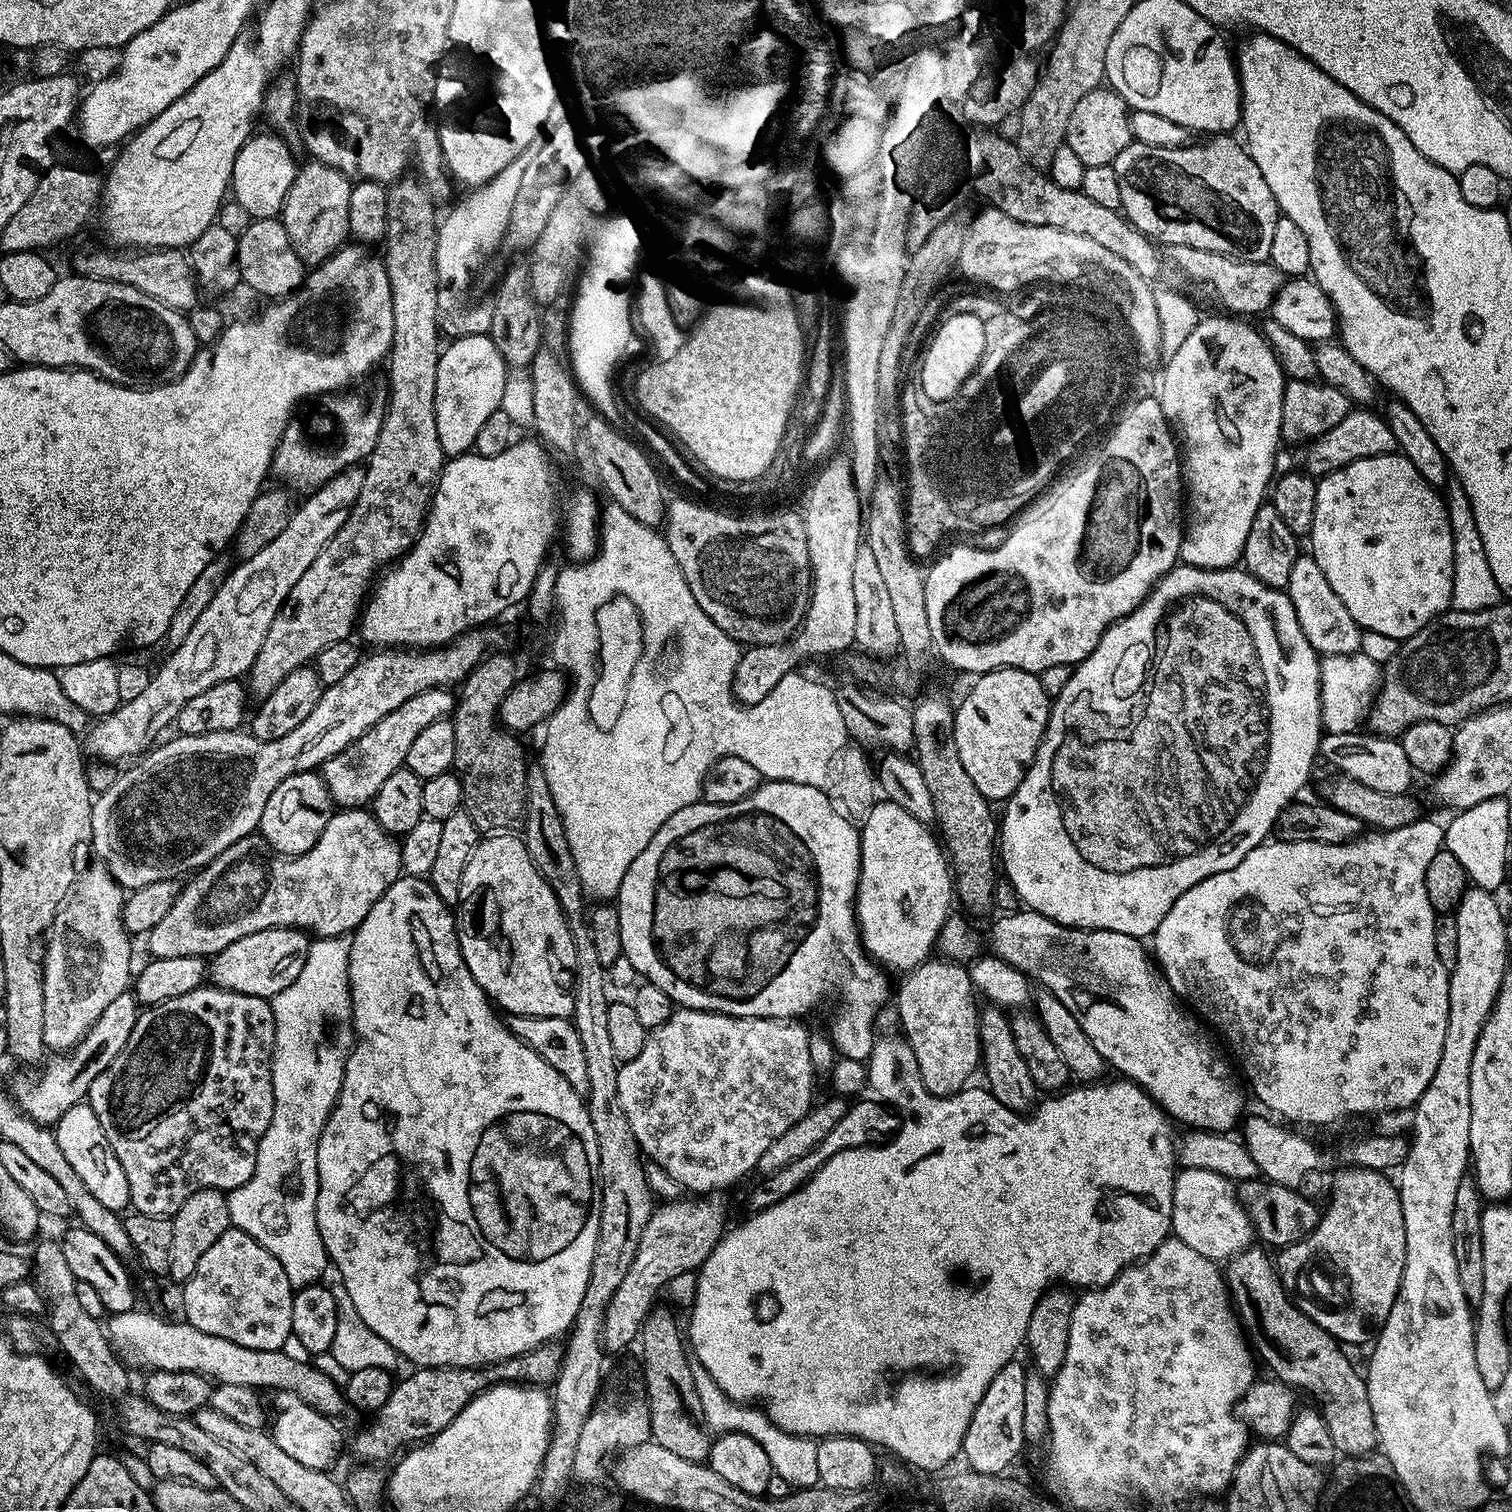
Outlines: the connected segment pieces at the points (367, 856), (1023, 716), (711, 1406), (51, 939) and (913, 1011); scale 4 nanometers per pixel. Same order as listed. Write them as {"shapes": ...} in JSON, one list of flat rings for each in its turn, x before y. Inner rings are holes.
{"shapes":[[[367,807,333,811,311,850,300,856,276,858,265,876,264,847,263,836,243,836,199,869,189,879,193,880,183,885,174,906,166,910,166,918,162,918,162,922,147,933,151,955,156,958,211,958,230,946,230,942,238,942,238,938,246,938,246,934,267,928,299,928,320,938,351,934,363,922,366,914,370,914,370,906,374,906,383,892,402,875,397,837,383,828]],[[996,668,993,672,985,672,975,677,976,685,964,696,964,701,955,705,954,742,958,746,958,758,962,758,962,766,966,766,966,774,974,781,974,786,982,790,989,802,1007,801,1009,796,1018,790,1019,778,1027,772,1036,758,1038,746,1044,740,1044,731,1048,728,1050,711,1050,692,1044,689,1039,675,1021,668]],[[693,1363,692,1373,694,1374,694,1390,698,1390,700,1418,709,1433,737,1432,754,1438,754,1442,758,1442,758,1446,762,1446,762,1450,766,1450,766,1458,770,1458,770,1466,774,1475,785,1480,789,1489,815,1488,820,1484,818,1450,815,1439,791,1436,789,1432,784,1432,770,1423,768,1415,759,1407,751,1404,739,1404,738,1401,732,1400,700,1364]],[[103,863,81,875,68,896,54,914,52,925,46,933,44,945,44,1047,52,1050,72,1050,99,1020,99,1015,110,1002,129,987,132,968,132,944,130,934,124,929,125,889,121,881,108,873]],[[929,958,920,964,918,967,913,968,911,972,903,977,904,980,900,984,900,989,895,989,894,1004,900,1009,900,1023,902,1025,903,1035,906,1037,908,1044,913,1048,914,1055,918,1060,918,1069,921,1071,921,1080,925,1082,926,1090,934,1096,953,1096,958,1091,961,1091,969,1083,968,1080,972,1075,977,1075,978,1069,981,1067,982,1061,980,1058,980,1014,972,1003,978,999,977,993,972,987,972,979,968,973,967,967,963,963,957,962,951,958]]]}

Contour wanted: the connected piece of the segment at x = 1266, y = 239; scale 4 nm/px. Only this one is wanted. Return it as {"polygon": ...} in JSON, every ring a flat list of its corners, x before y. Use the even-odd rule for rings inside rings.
{"polygon":[[1216,134,1205,139,1208,140,1205,144,1189,142,1183,148,1146,146,1135,142,1126,146,1112,163,1122,190,1120,208,1124,215,1139,232,1145,232,1160,246,1181,244,1223,256,1235,256,1238,260,1268,260,1274,228,1282,213,1276,207,1274,194,1270,194,1270,186,1266,186,1266,178,1262,178,1262,170,1258,170,1247,147,1234,137,1232,134]]}

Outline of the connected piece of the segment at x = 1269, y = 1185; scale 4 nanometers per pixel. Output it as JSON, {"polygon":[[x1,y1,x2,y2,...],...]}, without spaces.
{"polygon":[[1253,1178,1242,1180,1236,1184,1236,1196,1240,1204,1246,1210,1246,1214,1252,1223,1253,1233,1265,1240,1265,1245,1273,1244,1276,1250,1288,1250,1291,1244,1303,1241,1312,1235,1312,1231,1318,1226,1322,1215,1321,1209,1316,1209,1312,1200,1307,1200,1296,1188,1287,1188,1281,1184,1275,1184,1272,1180]]}

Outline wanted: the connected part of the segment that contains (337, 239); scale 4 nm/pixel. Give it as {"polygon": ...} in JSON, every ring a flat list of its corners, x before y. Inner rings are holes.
{"polygon":[[310,160,307,163,303,163,296,171,290,194,284,199,282,219,295,252,307,267,313,268,328,260,349,241,350,236,345,234,344,224,349,224,352,182,340,171,320,161]]}

